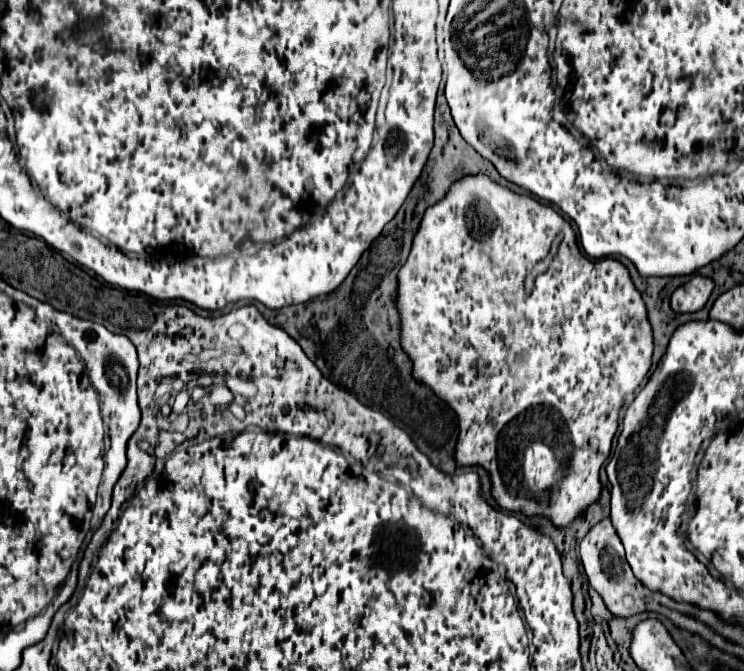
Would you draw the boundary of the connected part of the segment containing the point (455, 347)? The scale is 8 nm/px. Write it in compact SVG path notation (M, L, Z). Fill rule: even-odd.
M467 174L453 182L451 190L447 190L447 194L437 204L425 210L425 216L413 238L411 254L399 270L397 282L395 304L401 318L401 346L413 364L413 378L431 388L447 406L453 408L459 418L459 438L455 446L457 466L483 466L491 476L491 498L499 504L499 508L507 512L521 512L525 516L545 516L555 528L569 528L573 520L587 514L591 504L599 502L603 490L599 482L599 470L609 458L611 442L619 426L619 410L625 402L635 398L635 392L647 376L653 360L653 330L647 318L645 302L641 292L635 288L629 270L615 258L593 260L583 256L571 224L567 222L565 226L565 220L553 208L547 208L527 194L515 194L485 174ZM563 230L565 236L557 246L551 266L536 277L533 292L525 294L523 280L527 270L549 254L551 242Z

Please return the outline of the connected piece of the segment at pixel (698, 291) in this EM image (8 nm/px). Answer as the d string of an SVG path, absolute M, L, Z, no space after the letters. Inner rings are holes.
M695 276L691 282L683 284L673 292L671 306L675 312L697 312L707 304L713 288L715 284L711 278Z

